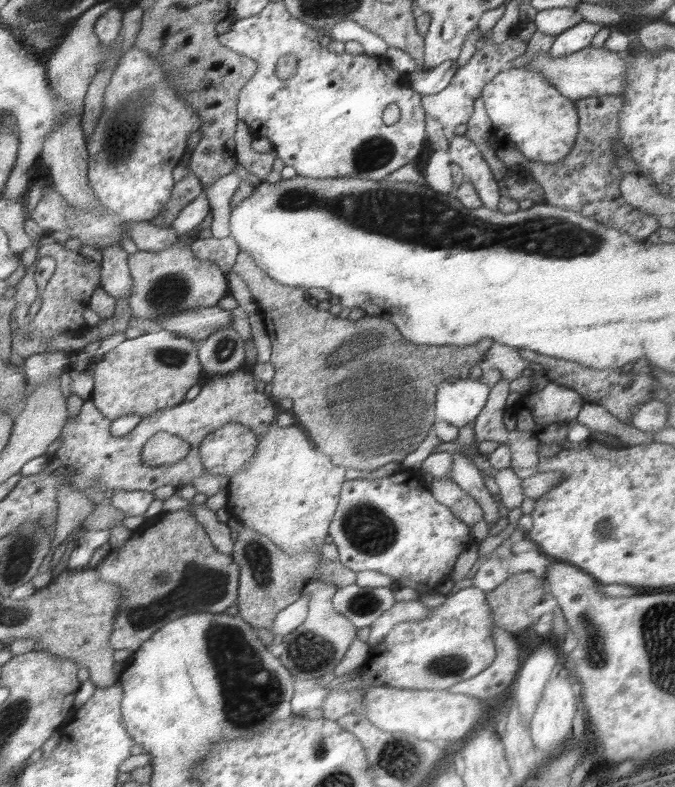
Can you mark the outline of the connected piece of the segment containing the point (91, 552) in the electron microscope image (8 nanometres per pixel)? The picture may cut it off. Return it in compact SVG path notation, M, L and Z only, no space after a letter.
M85 530L73 544L73 552L67 560L67 570L81 572L91 568L89 564L95 556L95 550L99 550L105 542L109 542L109 530Z

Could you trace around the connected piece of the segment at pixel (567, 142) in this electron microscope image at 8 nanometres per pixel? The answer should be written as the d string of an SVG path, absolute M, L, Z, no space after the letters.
M507 68L503 70L483 92L483 102L489 116L495 122L495 136L505 150L521 150L527 158L539 162L561 162L569 158L573 146L577 144L579 128L579 110L577 102L565 98L557 88L553 88L543 76L521 70Z

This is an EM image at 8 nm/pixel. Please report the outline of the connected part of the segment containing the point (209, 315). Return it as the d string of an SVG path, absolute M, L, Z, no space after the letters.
M215 306L215 308L197 308L171 316L163 320L163 330L175 332L181 338L193 338L195 342L203 342L223 328L233 328L233 324L235 324L233 312Z

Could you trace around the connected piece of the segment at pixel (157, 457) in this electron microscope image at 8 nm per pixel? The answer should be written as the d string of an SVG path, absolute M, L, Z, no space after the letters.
M159 432L145 444L143 460L147 466L173 466L181 462L185 456L189 456L189 452L191 452L189 442L175 434Z

